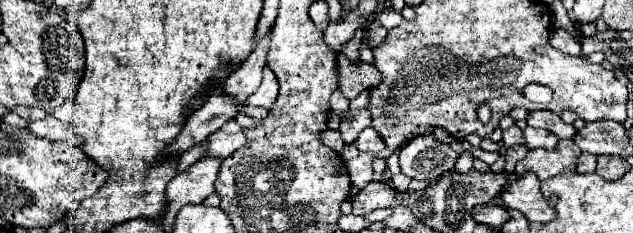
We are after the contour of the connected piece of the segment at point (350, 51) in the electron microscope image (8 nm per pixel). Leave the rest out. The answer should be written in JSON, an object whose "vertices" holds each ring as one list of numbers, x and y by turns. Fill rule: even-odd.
{"vertices":[[359,28,359,30,355,30,351,42,347,42,347,46,343,46,341,52,343,52,351,62,359,62,359,46,361,46,361,42,363,42,363,30]]}

